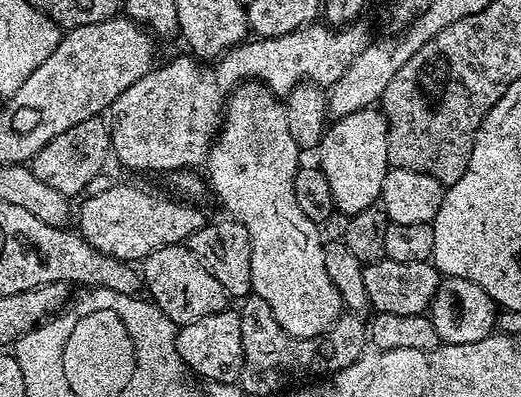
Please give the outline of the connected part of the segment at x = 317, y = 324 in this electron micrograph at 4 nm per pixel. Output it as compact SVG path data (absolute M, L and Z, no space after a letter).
M245 82L235 88L224 106L222 127L212 141L212 149L208 151L206 169L217 198L228 211L225 213L246 226L246 234L250 234L252 292L262 297L266 306L270 306L278 326L287 336L315 340L323 336L340 317L342 301L334 282L330 282L330 274L326 274L325 241L320 240L321 229L310 222L306 214L302 214L294 194L294 178L302 167L300 155L302 149L290 134L285 101L264 84Z

